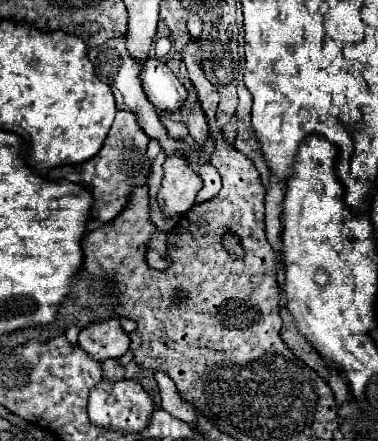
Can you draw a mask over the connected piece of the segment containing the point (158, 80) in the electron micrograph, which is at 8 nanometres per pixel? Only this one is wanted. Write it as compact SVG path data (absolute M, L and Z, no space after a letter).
M149 59L139 77L143 83L145 95L155 105L155 109L173 113L173 111L179 111L187 101L187 95L189 95L187 89L175 77L175 73L159 59Z

